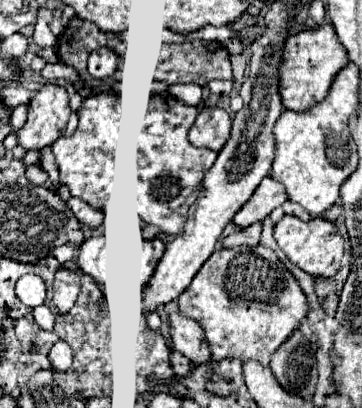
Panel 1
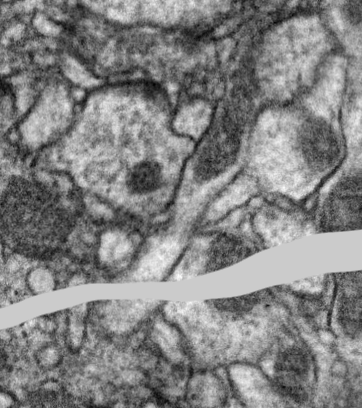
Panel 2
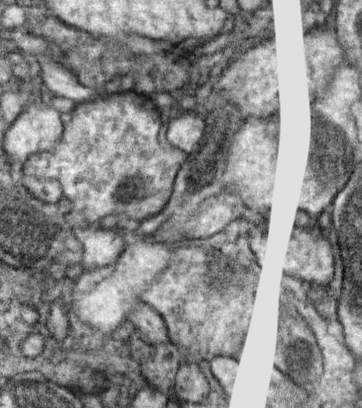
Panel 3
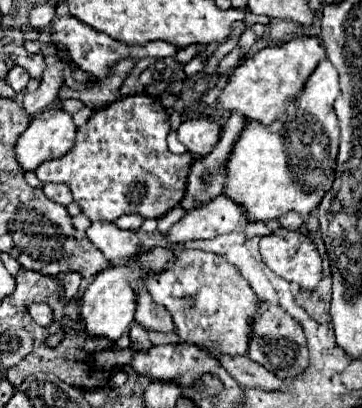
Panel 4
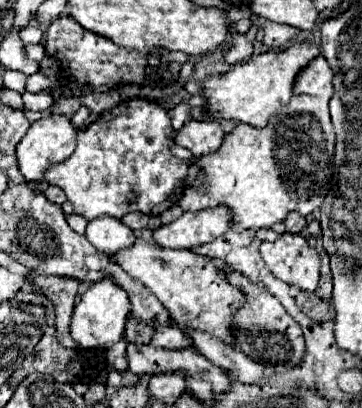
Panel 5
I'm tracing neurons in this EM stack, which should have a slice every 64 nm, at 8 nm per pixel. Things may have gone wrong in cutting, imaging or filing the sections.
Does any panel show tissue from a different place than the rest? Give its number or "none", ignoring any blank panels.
none

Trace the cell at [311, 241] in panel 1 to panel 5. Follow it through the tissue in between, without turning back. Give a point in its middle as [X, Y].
[291, 259]

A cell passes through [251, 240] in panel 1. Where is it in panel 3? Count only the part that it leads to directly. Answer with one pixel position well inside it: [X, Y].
[241, 227]

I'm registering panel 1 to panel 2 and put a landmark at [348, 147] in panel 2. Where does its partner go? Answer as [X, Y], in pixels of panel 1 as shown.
[360, 151]

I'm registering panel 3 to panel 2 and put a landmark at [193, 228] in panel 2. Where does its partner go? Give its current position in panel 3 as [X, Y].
[184, 240]

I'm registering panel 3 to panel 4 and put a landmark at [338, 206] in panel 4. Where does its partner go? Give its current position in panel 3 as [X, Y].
[352, 206]

